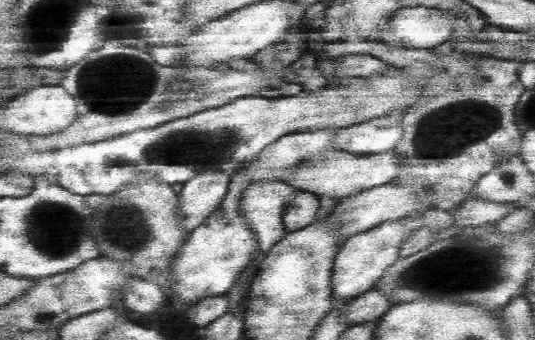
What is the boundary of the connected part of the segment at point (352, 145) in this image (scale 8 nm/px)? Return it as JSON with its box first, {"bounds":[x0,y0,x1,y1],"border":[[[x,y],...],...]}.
{"bounds":[331,121,402,155],"border":[[[364,121],[358,126],[339,127],[333,134],[331,148],[348,151],[357,155],[371,155],[382,151],[390,151],[401,139],[402,127],[374,128],[374,124]]]}

